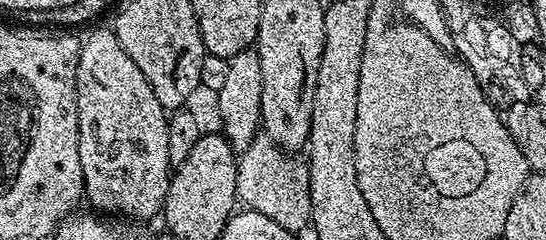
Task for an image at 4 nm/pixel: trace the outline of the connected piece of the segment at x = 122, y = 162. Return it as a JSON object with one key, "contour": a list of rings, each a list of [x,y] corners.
{"contour":[[[107,28],[107,30],[95,30],[87,39],[85,37],[82,39],[79,47],[79,59],[77,60],[77,96],[75,99],[77,100],[77,124],[79,125],[79,147],[81,148],[81,172],[83,173],[83,188],[86,201],[88,203],[91,201],[92,204],[96,206],[92,206],[96,211],[102,212],[107,216],[122,216],[127,220],[135,220],[131,218],[151,218],[154,214],[156,217],[156,215],[162,211],[163,205],[165,204],[165,196],[169,192],[169,184],[171,183],[171,176],[173,173],[173,167],[169,160],[169,132],[167,131],[167,119],[169,114],[168,111],[163,109],[162,104],[157,100],[157,96],[153,96],[153,88],[149,88],[149,80],[145,80],[145,75],[142,74],[141,68],[137,68],[137,64],[133,64],[133,60],[129,56],[129,52],[125,52],[125,48],[121,48],[121,40],[117,40],[114,29]]]}

